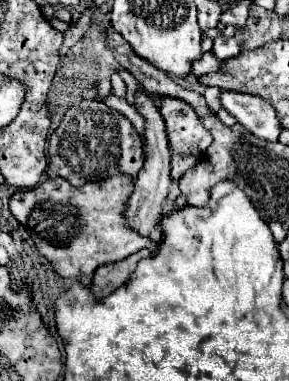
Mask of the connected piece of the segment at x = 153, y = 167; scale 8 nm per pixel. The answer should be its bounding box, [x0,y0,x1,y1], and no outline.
[124,90,170,242]

